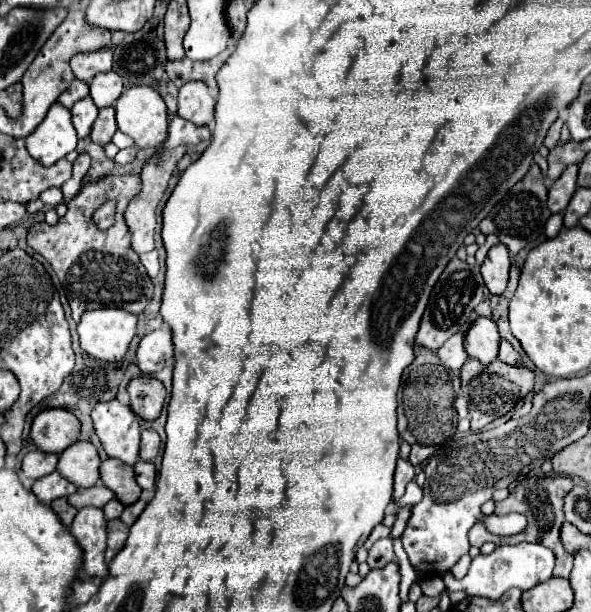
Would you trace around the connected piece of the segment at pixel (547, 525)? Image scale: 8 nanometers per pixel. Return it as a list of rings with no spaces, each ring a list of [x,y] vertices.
[[[545,475],[545,477],[535,477],[535,479],[525,479],[521,481],[511,493],[507,499],[495,503],[495,515],[507,515],[511,511],[519,511],[523,513],[527,519],[529,519],[529,529],[527,533],[521,533],[521,535],[515,535],[515,537],[495,537],[491,535],[485,525],[481,521],[477,521],[471,531],[469,531],[469,543],[473,545],[483,545],[487,541],[493,541],[497,545],[513,545],[513,543],[521,543],[521,541],[527,541],[527,543],[541,543],[545,547],[549,547],[553,553],[555,553],[555,569],[553,569],[553,575],[555,577],[569,577],[571,573],[571,567],[573,567],[573,557],[563,549],[561,541],[559,541],[559,529],[563,525],[563,499],[565,495],[575,487],[573,479],[569,477],[561,477],[561,475]]]

